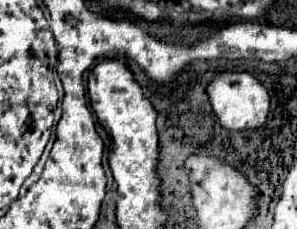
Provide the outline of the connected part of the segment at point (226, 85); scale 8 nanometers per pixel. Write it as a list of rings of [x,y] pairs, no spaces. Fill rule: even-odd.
[[[221,73],[209,83],[207,93],[221,127],[229,131],[247,131],[265,127],[271,111],[271,99],[267,89],[251,73]]]

